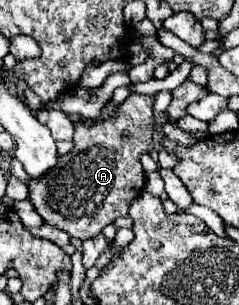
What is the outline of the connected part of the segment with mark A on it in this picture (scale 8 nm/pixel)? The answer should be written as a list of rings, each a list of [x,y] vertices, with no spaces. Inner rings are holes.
[[[132,94],[128,96],[120,106],[118,114],[100,122],[86,122],[80,120],[74,124],[74,148],[58,156],[58,164],[48,170],[42,178],[30,178],[30,202],[36,208],[36,212],[42,216],[42,220],[54,228],[60,228],[68,232],[74,238],[86,240],[102,232],[106,224],[110,224],[118,216],[128,216],[130,200],[136,198],[144,190],[146,174],[140,164],[140,154],[152,150],[152,104],[154,96],[144,94]],[[122,134],[128,134],[130,140],[122,140]]]

